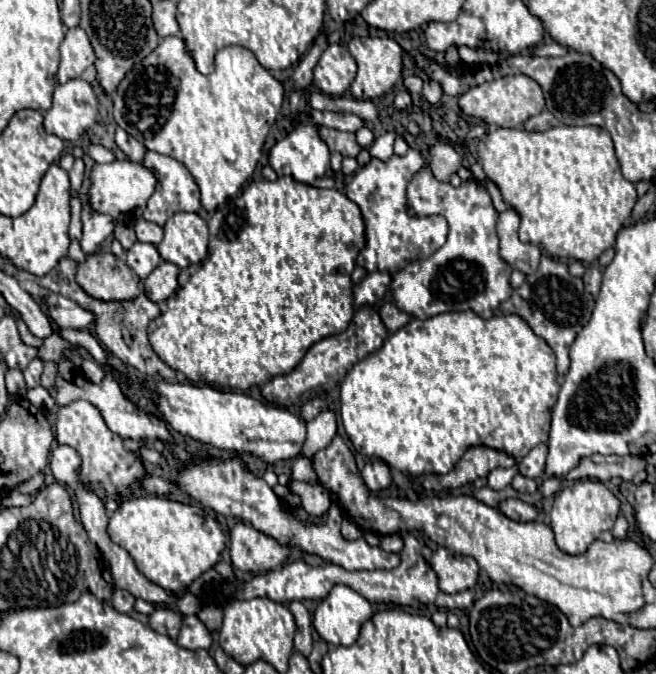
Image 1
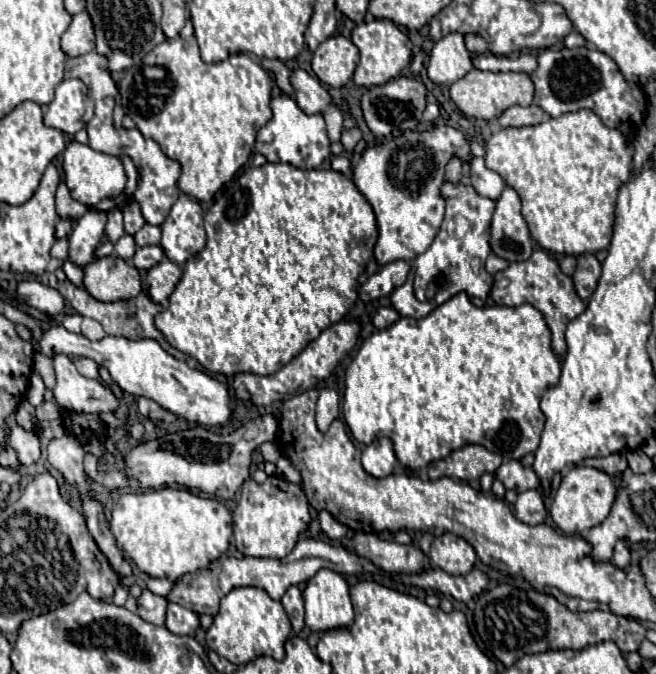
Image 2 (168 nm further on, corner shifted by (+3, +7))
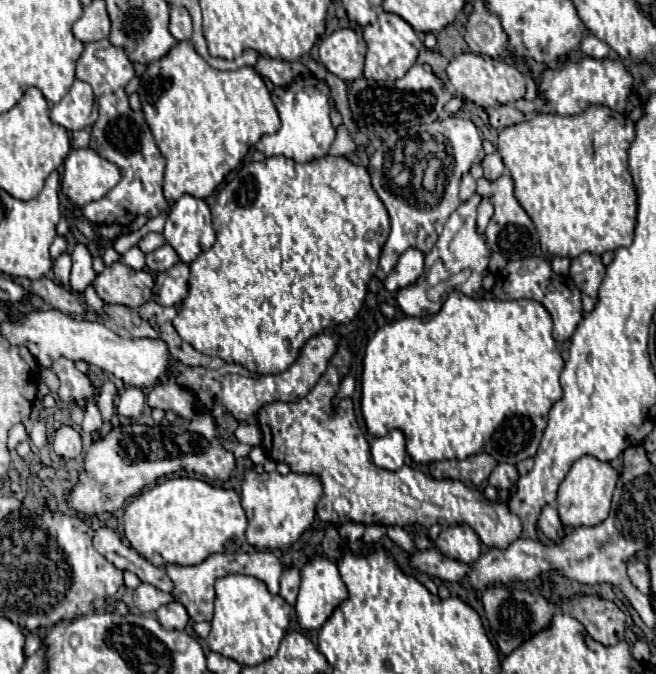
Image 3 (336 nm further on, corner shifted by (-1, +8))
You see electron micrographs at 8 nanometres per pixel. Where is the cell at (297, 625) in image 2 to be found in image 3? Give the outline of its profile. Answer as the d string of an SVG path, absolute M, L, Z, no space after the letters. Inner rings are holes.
M286 568L282 578L280 578L280 596L294 606L296 604L296 594L300 588L300 572L296 568Z

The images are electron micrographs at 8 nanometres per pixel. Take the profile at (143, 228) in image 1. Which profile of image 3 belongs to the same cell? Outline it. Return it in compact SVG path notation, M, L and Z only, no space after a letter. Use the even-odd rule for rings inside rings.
M148 232L148 234L138 242L138 246L140 246L140 250L142 250L144 254L160 248L162 244L164 244L164 236L158 234L158 232Z

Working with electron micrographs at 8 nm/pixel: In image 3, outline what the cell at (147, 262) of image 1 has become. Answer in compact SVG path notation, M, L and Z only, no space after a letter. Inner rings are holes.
M164 244L164 246L160 246L158 250L146 254L146 266L148 266L152 272L168 270L168 268L174 266L176 262L178 262L176 252L174 252L172 246L168 246L168 244Z

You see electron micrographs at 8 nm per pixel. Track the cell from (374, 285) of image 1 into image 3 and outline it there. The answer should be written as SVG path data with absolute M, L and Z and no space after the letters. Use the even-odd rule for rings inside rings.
M410 248L400 256L394 270L386 276L384 288L388 292L396 292L404 286L410 286L412 282L416 282L420 278L422 270L424 270L424 254L420 250Z

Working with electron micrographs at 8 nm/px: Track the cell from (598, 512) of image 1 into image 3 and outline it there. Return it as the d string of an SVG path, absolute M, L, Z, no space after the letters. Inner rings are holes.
M582 456L580 460L576 460L558 488L558 514L562 524L572 528L602 524L608 518L616 482L618 472L608 462L600 462L594 456Z

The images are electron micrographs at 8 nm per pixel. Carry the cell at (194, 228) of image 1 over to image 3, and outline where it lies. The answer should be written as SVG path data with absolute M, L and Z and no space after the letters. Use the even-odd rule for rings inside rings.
M190 194L180 196L166 218L162 234L180 260L190 264L200 252L210 250L216 242L208 204Z

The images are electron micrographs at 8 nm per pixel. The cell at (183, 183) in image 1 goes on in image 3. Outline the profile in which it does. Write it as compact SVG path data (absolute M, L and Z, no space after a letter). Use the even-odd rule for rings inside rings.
M108 40L90 42L84 46L82 56L76 64L76 78L84 80L92 86L98 100L98 120L92 126L90 148L94 148L100 156L108 158L116 166L120 166L122 180L100 200L82 206L84 216L92 224L120 224L128 226L136 214L144 214L148 218L156 218L164 210L168 210L168 200L162 192L164 182L164 156L158 150L152 132L140 112L132 112L128 106L128 96L124 92L126 84L134 78L134 68L124 50L112 46Z

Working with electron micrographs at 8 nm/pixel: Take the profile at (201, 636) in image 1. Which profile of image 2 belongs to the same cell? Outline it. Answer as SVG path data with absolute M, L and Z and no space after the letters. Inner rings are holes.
M168 603L164 625L176 635L194 635L194 631L200 627L200 621L194 611L180 607L178 603Z

